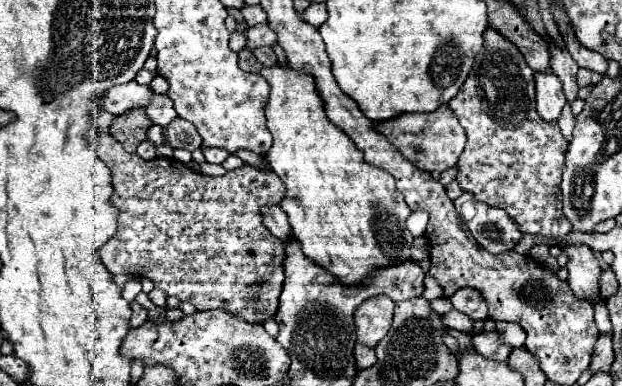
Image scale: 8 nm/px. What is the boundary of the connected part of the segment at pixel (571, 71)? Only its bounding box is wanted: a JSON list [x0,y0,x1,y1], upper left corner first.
[549,39,579,101]

